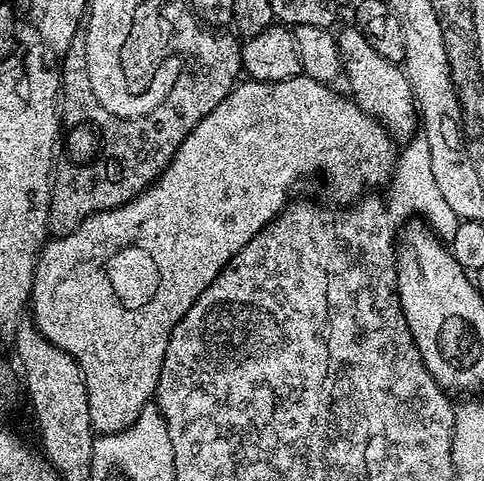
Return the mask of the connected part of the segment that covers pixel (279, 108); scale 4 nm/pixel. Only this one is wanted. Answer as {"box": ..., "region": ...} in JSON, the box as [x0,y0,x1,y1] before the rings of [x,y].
{"box":[31,73,399,435],"region":[[[303,73],[291,77],[287,81],[279,81],[278,83],[254,83],[252,81],[241,81],[234,86],[233,91],[223,101],[219,101],[219,105],[215,105],[215,109],[211,109],[211,113],[207,113],[207,117],[203,117],[203,121],[199,121],[199,125],[195,125],[195,129],[191,129],[191,133],[187,133],[187,137],[183,141],[183,145],[179,145],[179,149],[173,154],[173,160],[165,166],[165,172],[161,174],[156,181],[145,190],[142,195],[136,195],[130,203],[124,203],[121,207],[113,207],[109,211],[97,211],[91,217],[87,217],[79,225],[79,229],[75,229],[66,235],[59,235],[50,238],[45,246],[41,248],[37,254],[37,264],[33,270],[33,293],[31,296],[31,321],[39,329],[39,333],[47,341],[51,341],[51,345],[55,345],[59,349],[67,352],[72,359],[79,365],[81,370],[81,378],[85,385],[85,392],[87,393],[87,405],[89,406],[89,417],[94,432],[101,435],[113,435],[117,431],[125,431],[135,421],[135,417],[139,417],[141,408],[146,406],[156,396],[157,386],[159,385],[159,373],[163,369],[163,357],[167,353],[167,341],[169,334],[175,329],[175,325],[179,325],[179,321],[187,313],[187,309],[191,309],[191,305],[195,305],[195,301],[199,297],[199,293],[203,293],[203,289],[207,289],[207,285],[211,285],[211,281],[215,281],[215,277],[220,273],[224,267],[231,261],[231,257],[235,253],[239,253],[239,249],[243,249],[243,245],[247,245],[247,241],[251,241],[251,237],[255,237],[255,233],[259,233],[263,228],[278,215],[279,212],[285,208],[286,203],[290,202],[291,195],[289,190],[296,185],[300,179],[305,179],[308,175],[321,174],[325,178],[325,191],[330,195],[332,202],[337,205],[348,205],[356,203],[358,199],[362,198],[370,189],[381,189],[386,186],[393,178],[393,171],[397,168],[397,156],[399,154],[398,148],[395,146],[395,140],[390,135],[389,130],[380,123],[375,117],[368,115],[363,109],[359,109],[359,105],[354,103],[352,98],[346,97],[344,94],[336,95],[333,92],[332,86],[317,83],[311,77],[307,77]]]}

